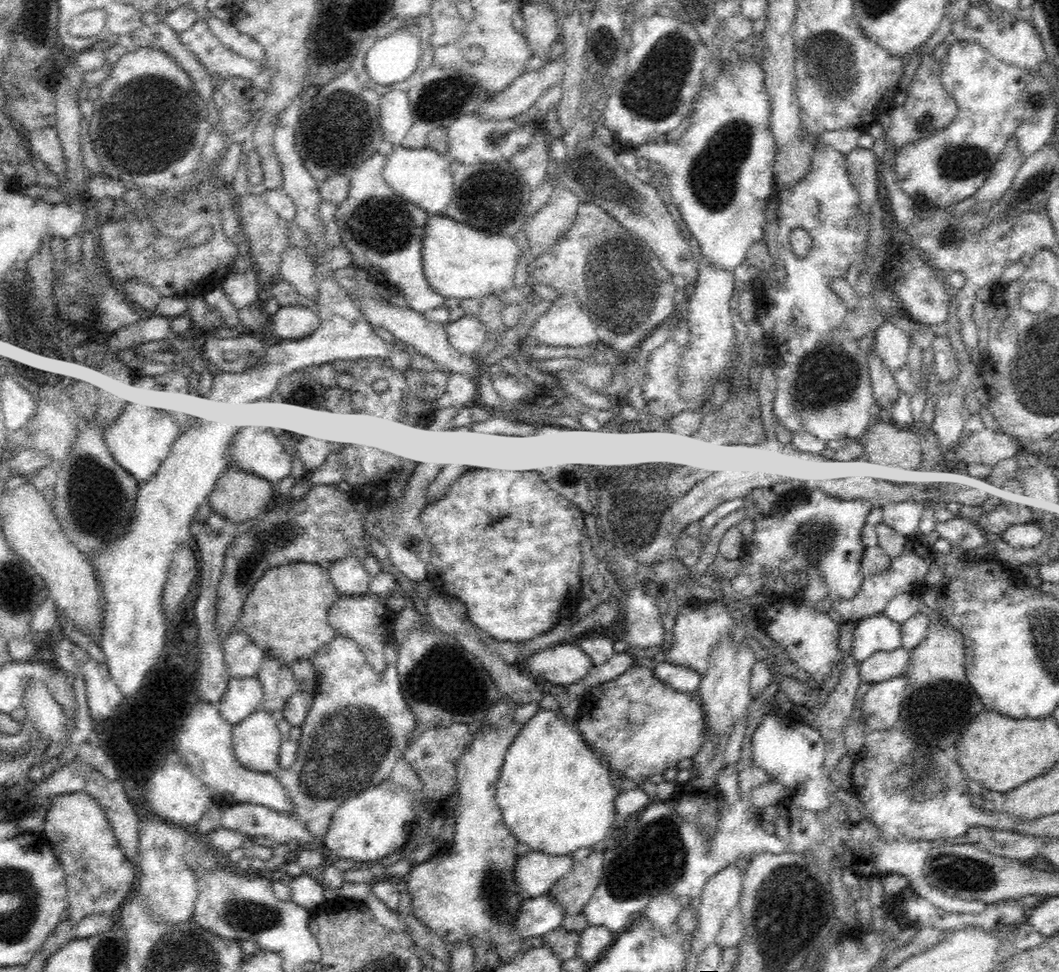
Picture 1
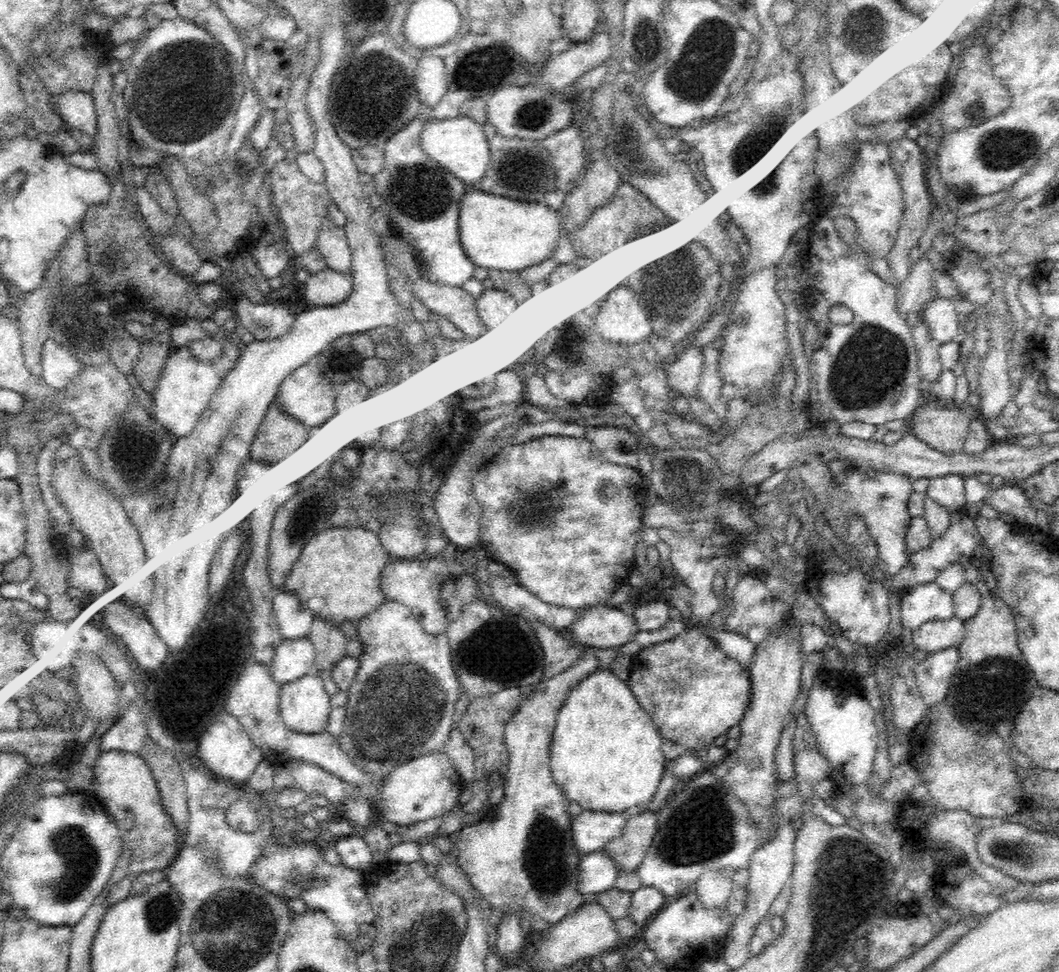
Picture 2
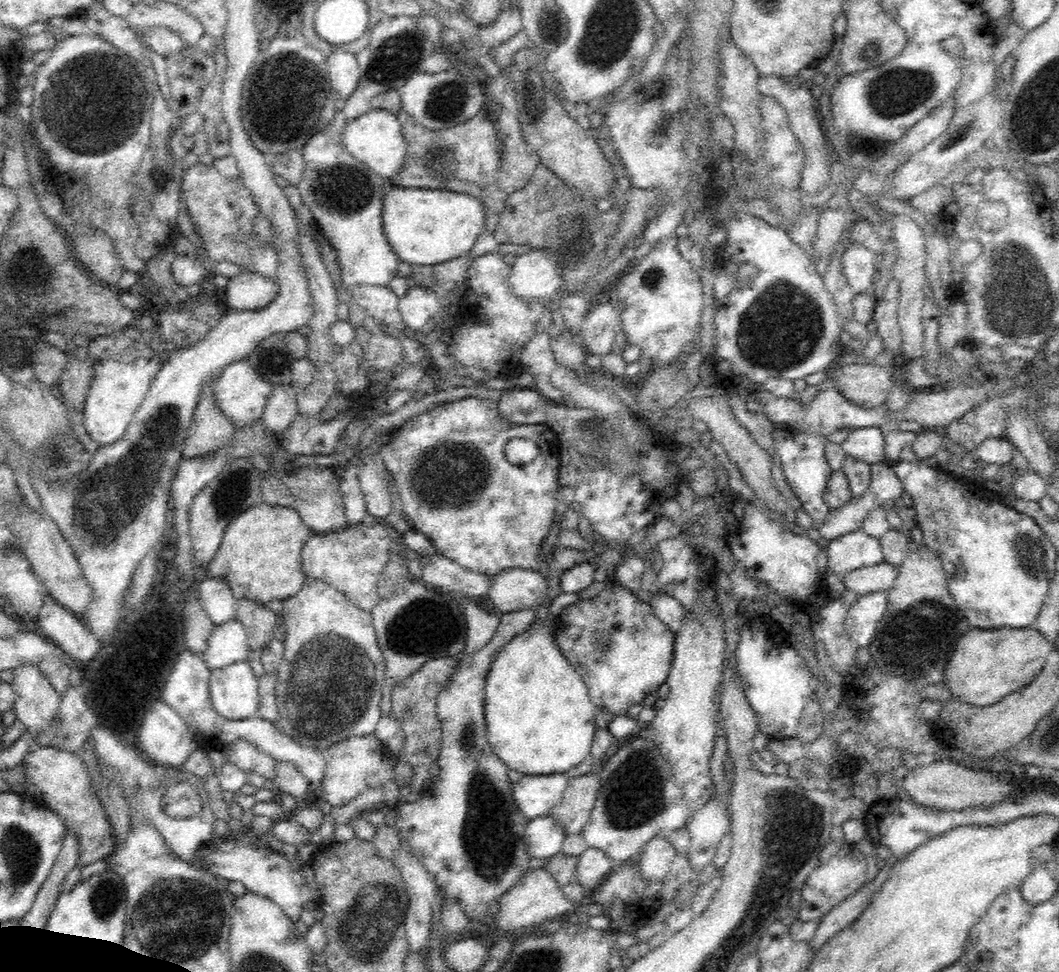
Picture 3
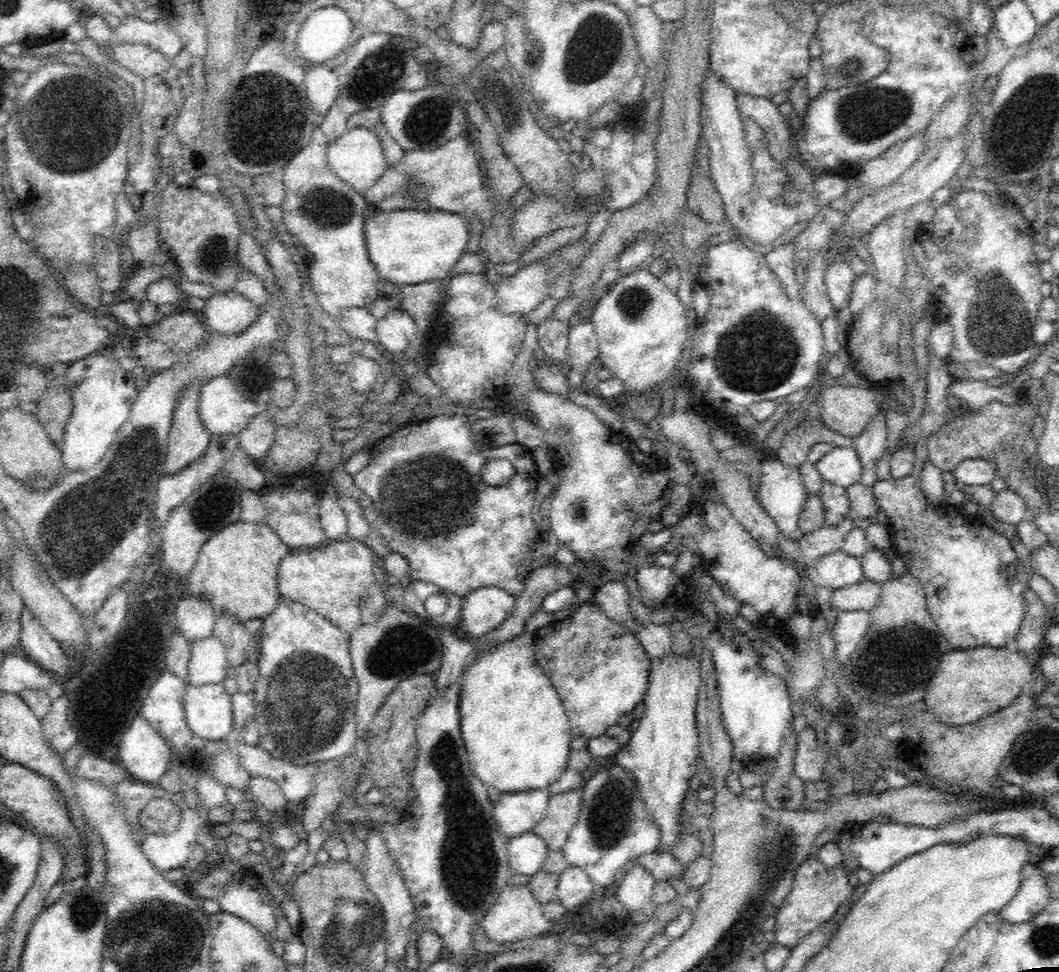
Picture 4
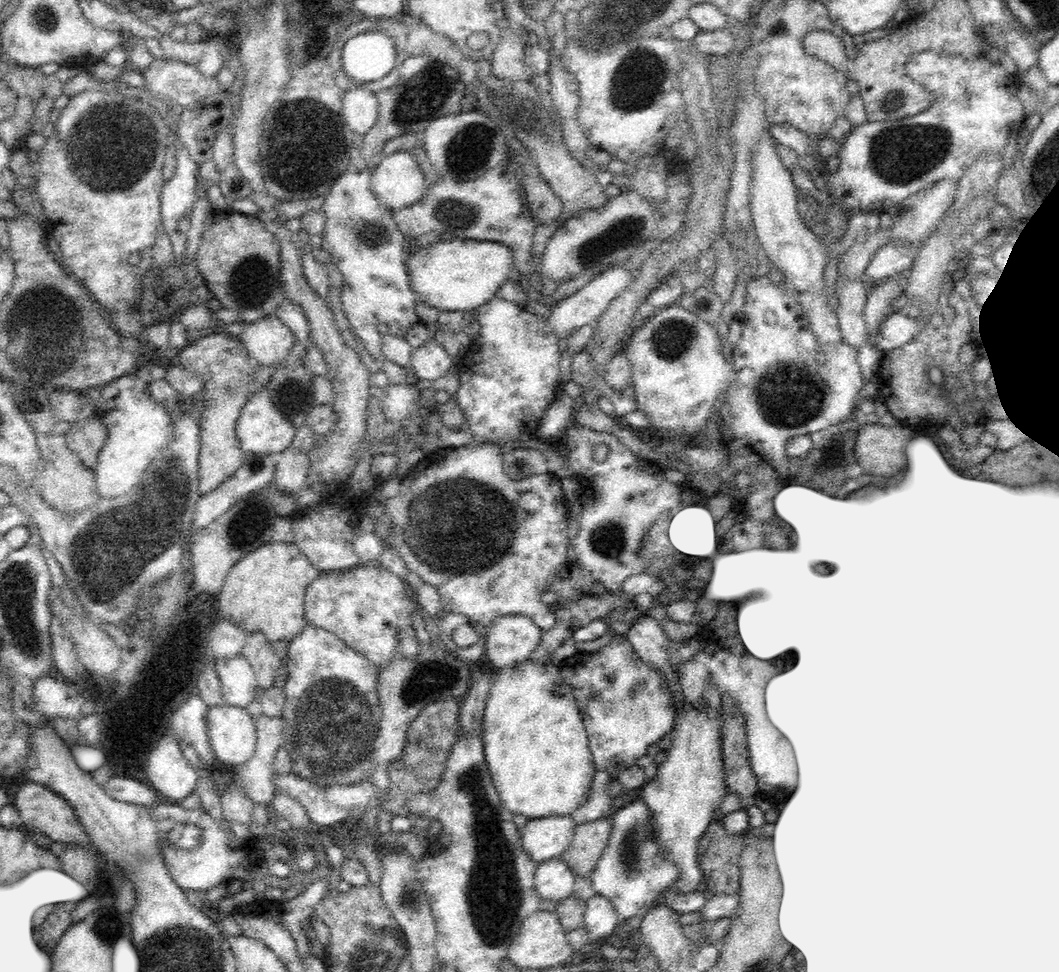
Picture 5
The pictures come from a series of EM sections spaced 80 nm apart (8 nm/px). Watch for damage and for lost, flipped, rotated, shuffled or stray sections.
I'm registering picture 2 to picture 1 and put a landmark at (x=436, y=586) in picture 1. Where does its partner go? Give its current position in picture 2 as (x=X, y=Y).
(x=490, y=554)

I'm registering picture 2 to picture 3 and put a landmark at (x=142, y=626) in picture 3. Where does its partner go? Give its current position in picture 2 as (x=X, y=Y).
(x=211, y=632)

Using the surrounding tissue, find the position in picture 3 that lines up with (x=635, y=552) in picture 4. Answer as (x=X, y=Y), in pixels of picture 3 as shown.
(x=657, y=530)

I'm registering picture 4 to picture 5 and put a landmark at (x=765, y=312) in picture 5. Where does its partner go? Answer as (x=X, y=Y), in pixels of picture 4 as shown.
(x=729, y=277)

